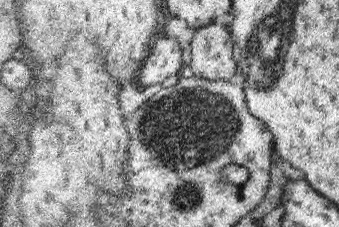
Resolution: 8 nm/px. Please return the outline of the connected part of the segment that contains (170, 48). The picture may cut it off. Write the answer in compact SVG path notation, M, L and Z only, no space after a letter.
M159 34L149 60L145 62L139 83L144 86L163 84L169 76L179 75L183 64L183 48L174 36Z

